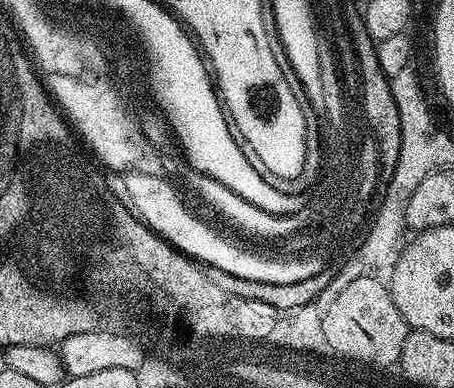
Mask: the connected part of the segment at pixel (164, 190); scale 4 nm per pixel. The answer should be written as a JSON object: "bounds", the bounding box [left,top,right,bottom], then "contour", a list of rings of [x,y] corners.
{"bounds":[123,170,326,285],"contour":[[[126,170],[123,178],[126,189],[124,198],[134,207],[136,218],[151,228],[156,235],[162,235],[172,247],[182,251],[190,259],[195,259],[206,268],[230,275],[233,279],[241,279],[242,284],[266,283],[267,285],[295,285],[295,281],[307,281],[307,277],[315,277],[320,271],[326,270],[326,259],[308,259],[308,262],[282,264],[268,255],[256,255],[229,239],[224,239],[213,227],[204,223],[200,214],[194,213],[186,206],[186,200],[161,175],[143,173],[141,170]]]}

